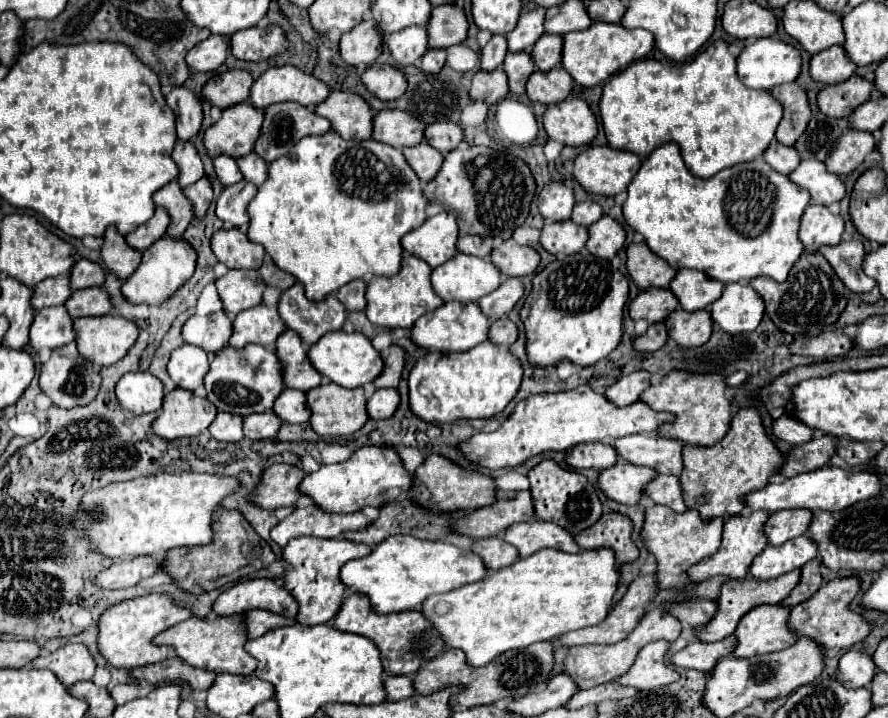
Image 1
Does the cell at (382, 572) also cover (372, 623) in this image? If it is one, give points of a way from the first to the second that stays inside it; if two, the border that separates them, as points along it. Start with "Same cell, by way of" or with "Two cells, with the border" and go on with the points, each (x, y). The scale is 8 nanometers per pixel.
Two cells, with the border (350, 591), (363, 593), (368, 597), (372, 609), (379, 614), (403, 613), (420, 609)

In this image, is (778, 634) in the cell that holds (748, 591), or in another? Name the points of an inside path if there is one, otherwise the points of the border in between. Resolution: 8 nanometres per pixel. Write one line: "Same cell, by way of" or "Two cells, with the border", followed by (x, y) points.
Two cells, with the border (734, 634), (741, 618), (747, 612), (753, 610), (753, 608), (783, 603)

